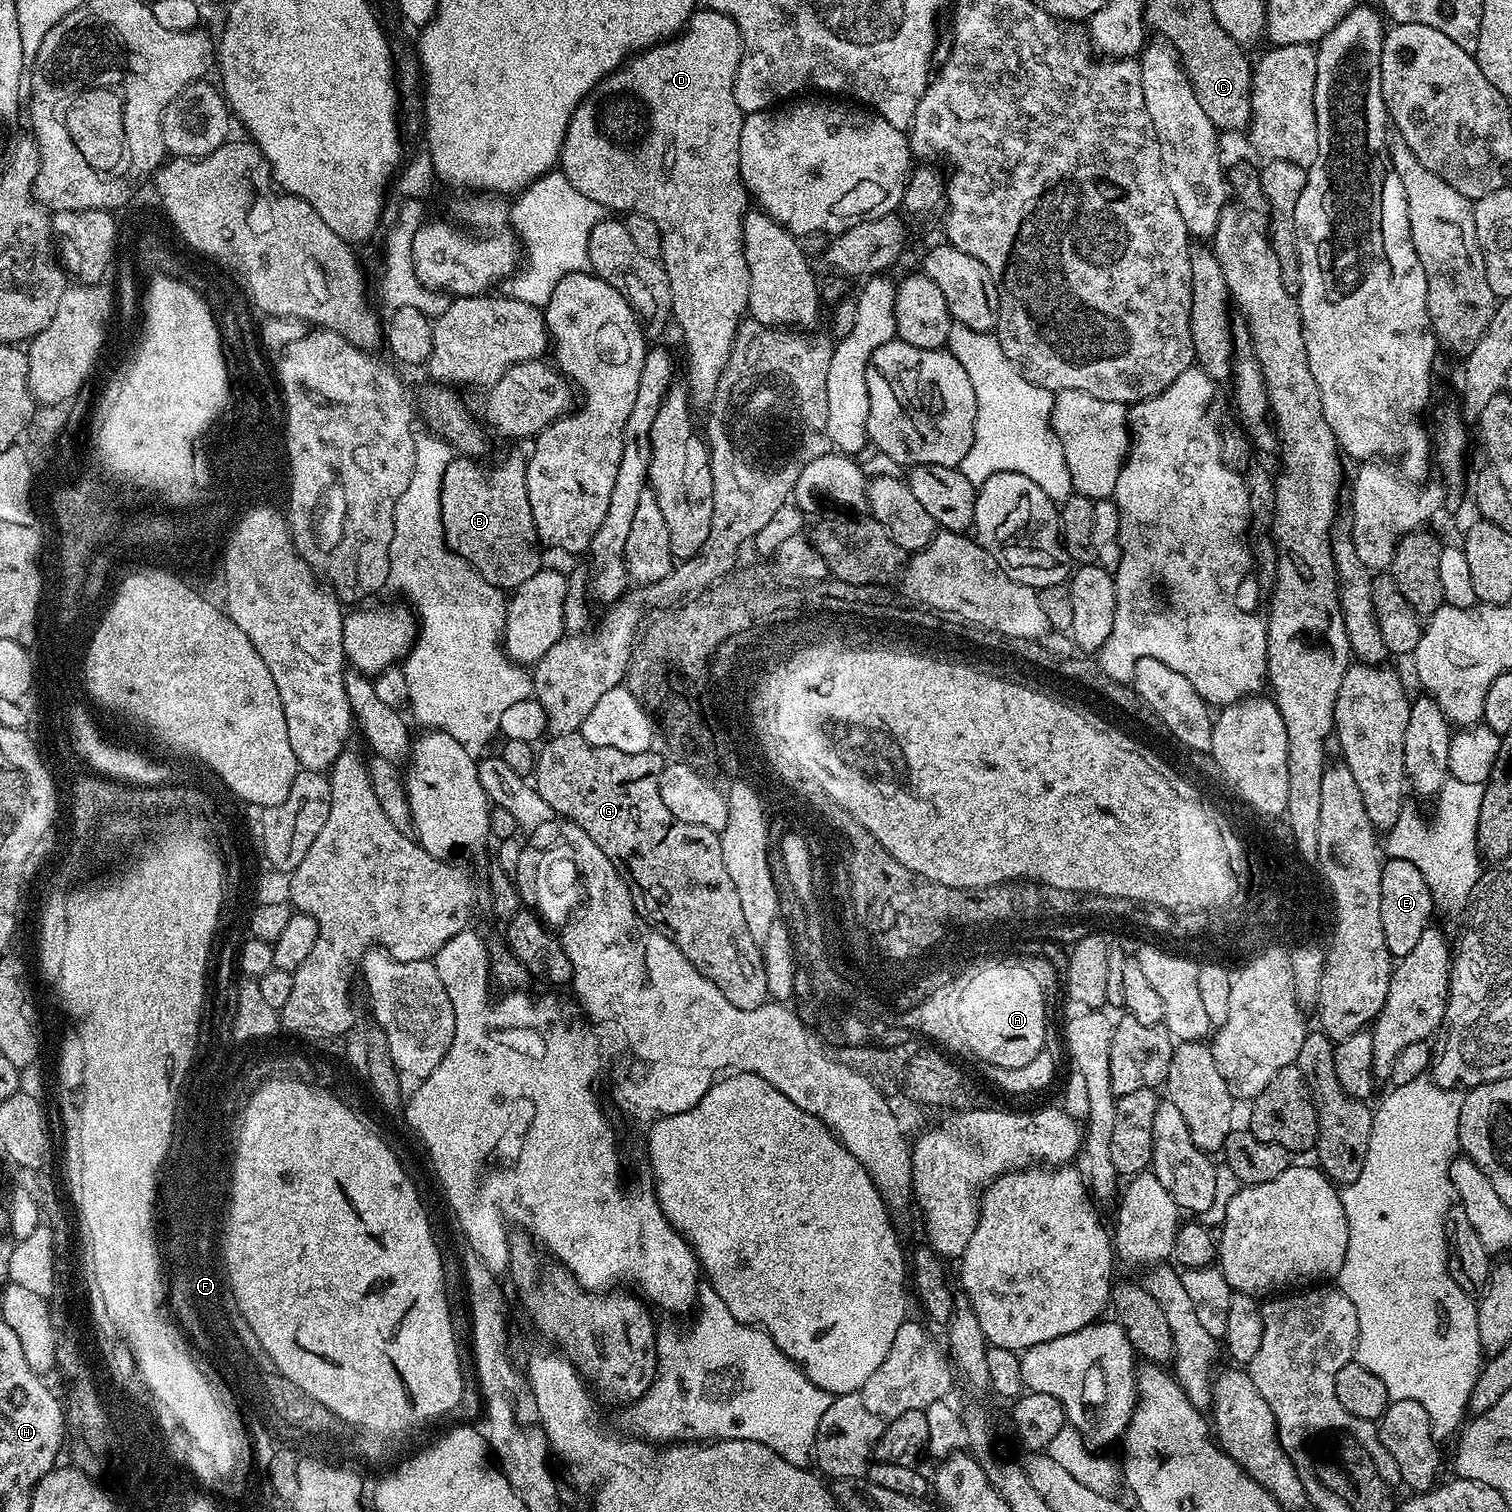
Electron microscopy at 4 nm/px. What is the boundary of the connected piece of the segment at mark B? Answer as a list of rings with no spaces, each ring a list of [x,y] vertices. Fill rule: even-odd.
[[[508,452],[497,464],[480,463],[484,462],[476,458],[454,458],[450,462],[450,466],[446,466],[446,474],[442,480],[442,490],[440,491],[440,516],[444,526],[444,541],[446,541],[449,548],[458,553],[475,572],[482,574],[482,578],[486,578],[486,582],[490,582],[495,588],[501,590],[514,590],[519,584],[526,582],[526,578],[534,578],[534,574],[540,571],[542,567],[542,561],[540,561],[542,545],[540,536],[536,532],[536,527],[534,526],[534,514],[530,514],[530,498],[526,490],[526,470],[528,469],[528,461],[525,453]]]

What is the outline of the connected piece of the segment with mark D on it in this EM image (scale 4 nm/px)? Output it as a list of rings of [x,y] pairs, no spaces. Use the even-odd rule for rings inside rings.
[[[697,10],[693,12],[692,17],[688,20],[687,25],[683,32],[679,33],[675,38],[669,38],[653,47],[645,48],[643,52],[631,57],[623,66],[611,72],[606,79],[600,81],[598,85],[599,95],[608,96],[600,105],[595,104],[595,99],[589,98],[581,102],[580,105],[574,110],[574,114],[570,118],[568,123],[568,129],[566,130],[566,138],[564,139],[564,148],[560,151],[560,163],[559,167],[564,173],[564,177],[570,182],[570,186],[574,186],[574,190],[578,190],[582,194],[586,194],[586,198],[590,198],[594,202],[598,202],[601,208],[605,210],[611,210],[616,214],[627,214],[629,212],[637,212],[642,214],[646,218],[650,218],[650,222],[654,222],[654,226],[658,226],[660,231],[660,263],[663,264],[666,270],[666,278],[670,278],[670,294],[672,295],[672,314],[671,319],[676,320],[676,324],[680,327],[680,336],[684,339],[684,344],[688,347],[688,384],[686,383],[686,391],[688,393],[689,401],[697,409],[707,409],[712,403],[714,398],[714,390],[718,390],[718,378],[722,374],[722,370],[726,370],[726,362],[730,358],[730,350],[732,349],[732,343],[736,337],[736,331],[740,329],[741,320],[745,319],[748,311],[748,299],[750,298],[750,270],[746,266],[746,254],[744,253],[744,234],[742,232],[742,222],[744,216],[750,210],[750,193],[744,186],[744,179],[740,173],[740,143],[742,142],[742,126],[744,125],[745,113],[738,106],[738,102],[734,102],[734,78],[736,77],[736,71],[740,65],[740,59],[744,56],[744,43],[740,37],[740,31],[734,21],[732,21],[726,14],[718,14],[717,12],[709,12],[707,10]]]

